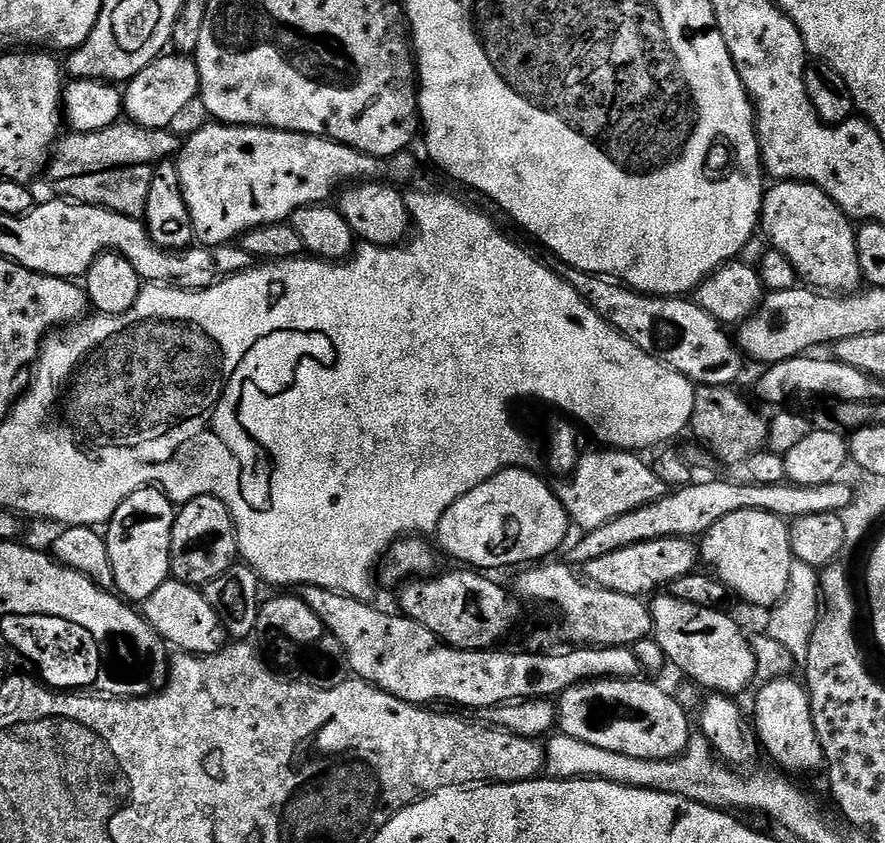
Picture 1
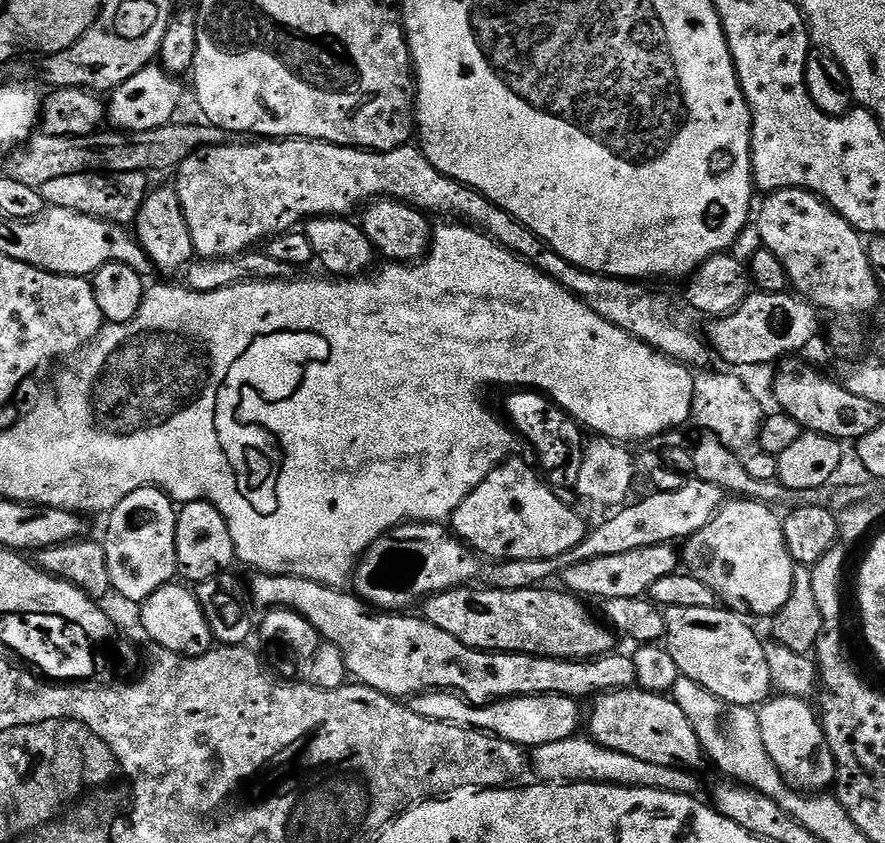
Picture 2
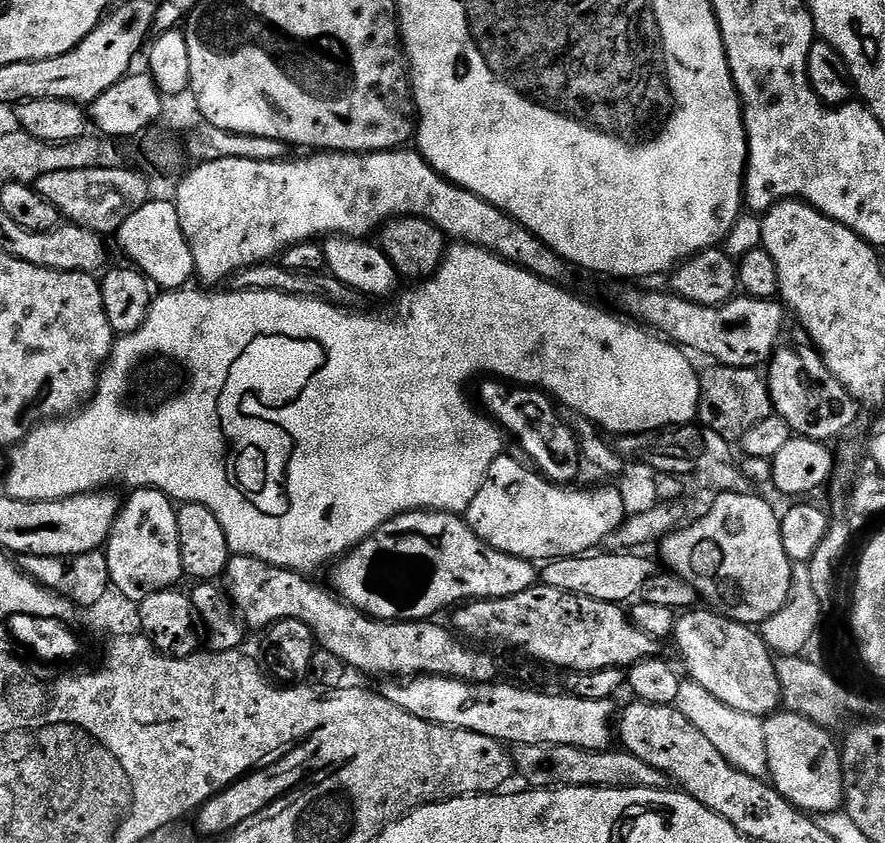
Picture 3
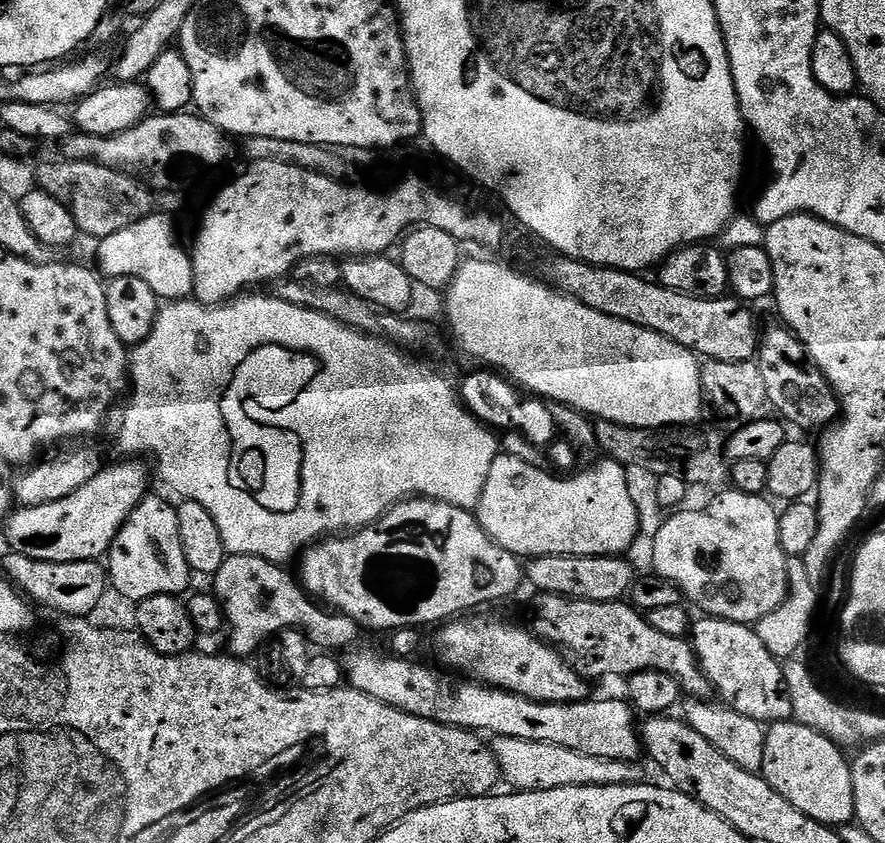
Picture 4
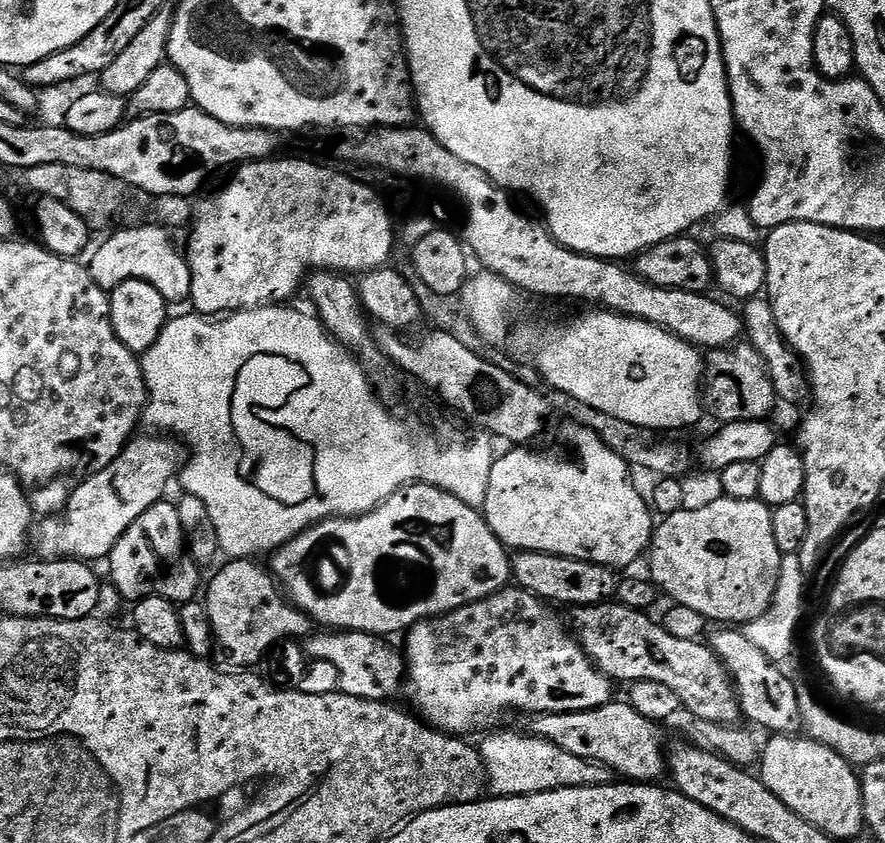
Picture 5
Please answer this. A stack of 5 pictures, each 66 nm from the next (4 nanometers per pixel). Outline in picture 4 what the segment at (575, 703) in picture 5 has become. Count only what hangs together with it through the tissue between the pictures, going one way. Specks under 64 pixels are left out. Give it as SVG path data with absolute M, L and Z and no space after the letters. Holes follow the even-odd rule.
M484 614L453 619L437 631L441 632L436 636L436 652L445 669L465 672L469 681L487 684L490 688L506 688L534 702L573 704L589 699L589 681L576 671L560 649L541 640L527 627L519 628L496 616L480 615Z

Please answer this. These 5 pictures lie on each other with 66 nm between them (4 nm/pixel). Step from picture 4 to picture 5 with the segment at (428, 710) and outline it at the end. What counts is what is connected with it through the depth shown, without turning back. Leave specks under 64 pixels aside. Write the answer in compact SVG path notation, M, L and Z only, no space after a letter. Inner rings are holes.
M320 630L307 637L303 641L302 647L304 655L309 660L321 660L330 662L338 669L338 682L340 691L354 698L363 700L379 700L381 702L395 701L395 696L402 692L402 685L406 680L406 656L403 651L391 648L387 639L371 636L365 632L345 632L343 630ZM627 702L604 704L594 710L570 714L538 714L527 717L527 731L542 738L566 754L574 754L593 764L604 764L617 777L628 782L656 782L666 772L666 743L664 732L657 721L642 718Z

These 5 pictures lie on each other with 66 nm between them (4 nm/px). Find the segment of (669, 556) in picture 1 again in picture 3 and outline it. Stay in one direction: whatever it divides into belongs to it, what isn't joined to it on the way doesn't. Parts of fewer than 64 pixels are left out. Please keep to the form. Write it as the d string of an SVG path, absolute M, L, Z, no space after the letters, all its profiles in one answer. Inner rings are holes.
M600 550L595 554L564 556L560 560L549 560L538 572L542 583L554 586L554 590L570 590L570 594L586 594L586 598L598 598L598 602L610 602L621 606L635 601L642 586L653 574L654 567L652 568L651 562L644 554L619 550Z

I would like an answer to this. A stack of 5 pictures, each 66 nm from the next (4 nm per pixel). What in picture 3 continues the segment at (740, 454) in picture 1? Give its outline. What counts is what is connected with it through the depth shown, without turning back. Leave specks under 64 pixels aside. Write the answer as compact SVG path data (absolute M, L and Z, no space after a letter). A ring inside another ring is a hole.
M708 367L712 368L700 372L699 423L714 430L714 434L722 434L722 438L733 442L743 441L751 428L758 426L758 422L762 422L767 416L773 415L768 381L754 368Z

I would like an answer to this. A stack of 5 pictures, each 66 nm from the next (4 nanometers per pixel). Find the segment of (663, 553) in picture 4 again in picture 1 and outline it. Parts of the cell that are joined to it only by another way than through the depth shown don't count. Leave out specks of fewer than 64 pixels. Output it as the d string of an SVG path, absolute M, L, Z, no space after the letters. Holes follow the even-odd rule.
M742 510L738 514L726 514L726 518L714 522L714 526L710 526L710 530L704 533L698 544L698 556L703 567L721 580L728 587L729 593L736 595L737 592L746 603L757 604L768 610L779 604L790 586L790 570L794 567L794 557L788 530L789 525L785 521L769 512Z

